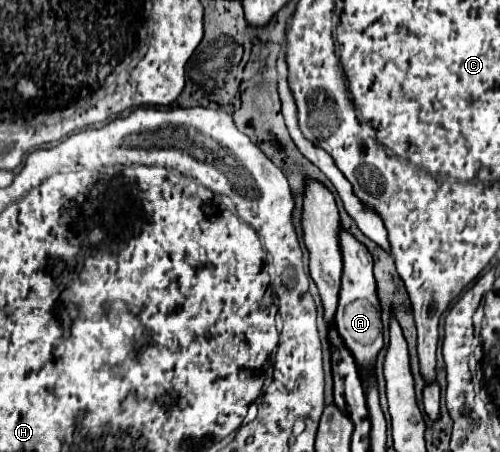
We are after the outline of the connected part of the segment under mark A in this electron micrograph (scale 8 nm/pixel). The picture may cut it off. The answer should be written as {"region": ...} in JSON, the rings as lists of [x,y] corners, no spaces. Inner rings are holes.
{"region":[[[346,230],[340,232],[340,248],[344,258],[344,272],[342,272],[342,288],[340,288],[340,304],[336,312],[336,330],[340,338],[344,340],[346,348],[350,348],[350,354],[354,356],[354,362],[358,364],[358,374],[362,376],[362,382],[370,380],[376,370],[376,358],[378,352],[384,348],[384,326],[382,326],[382,306],[378,298],[378,288],[372,272],[372,256],[366,246],[362,246],[352,234]]]}

